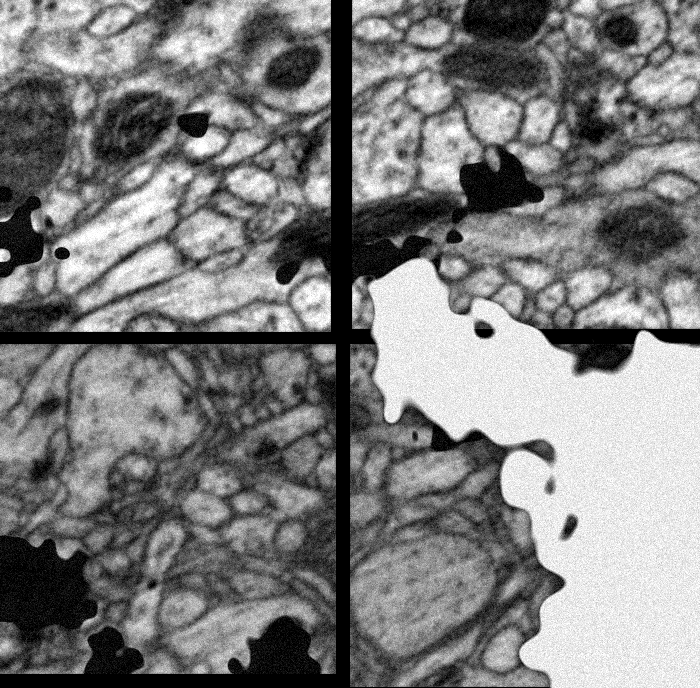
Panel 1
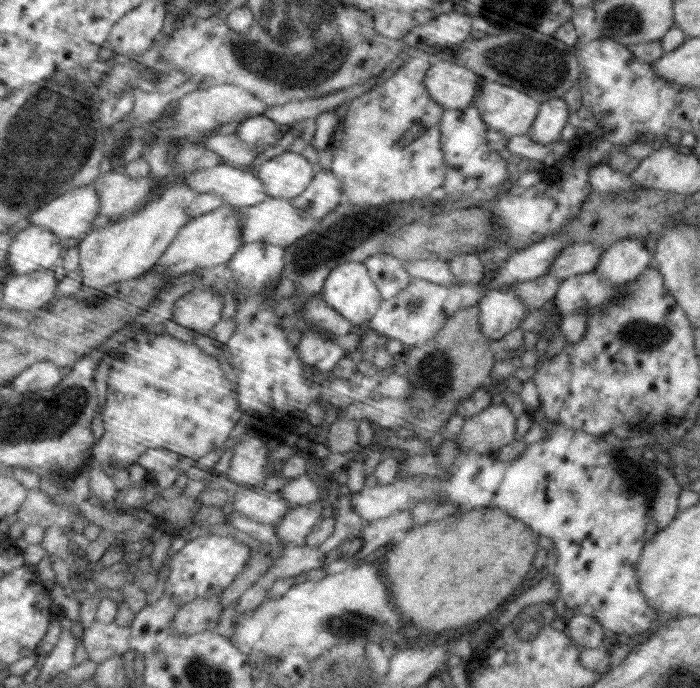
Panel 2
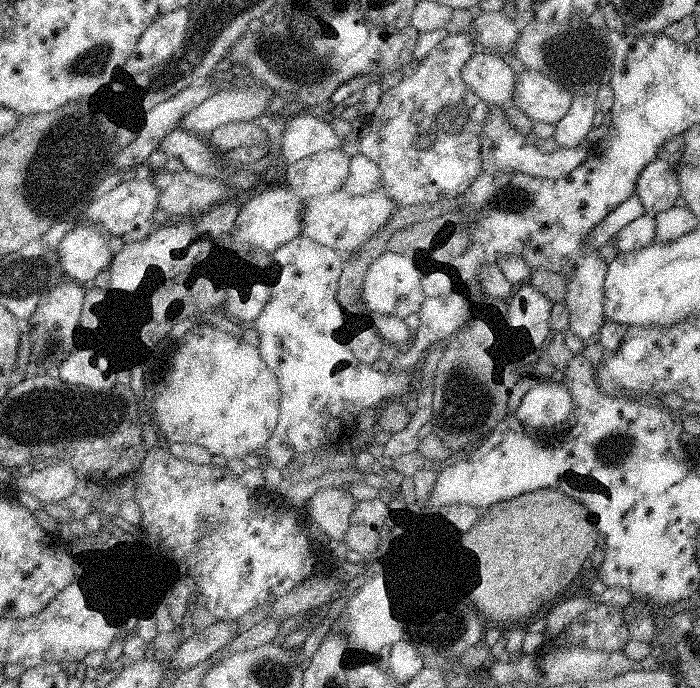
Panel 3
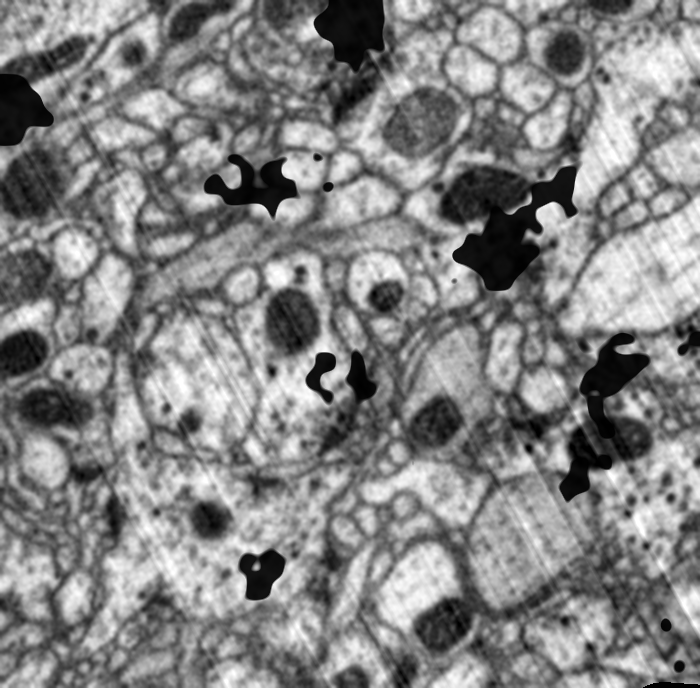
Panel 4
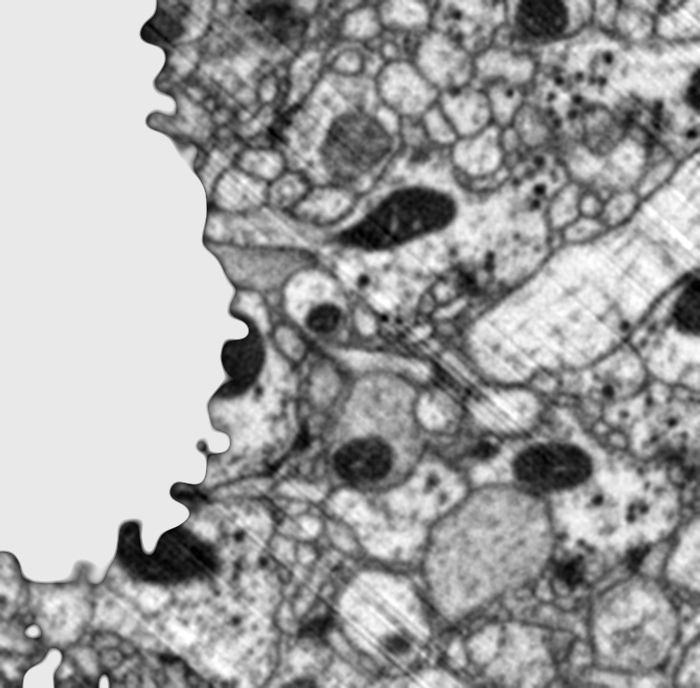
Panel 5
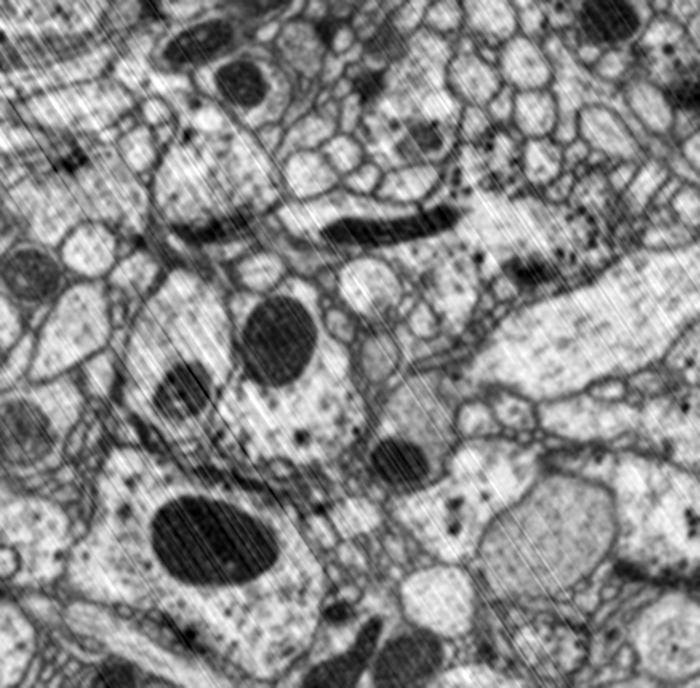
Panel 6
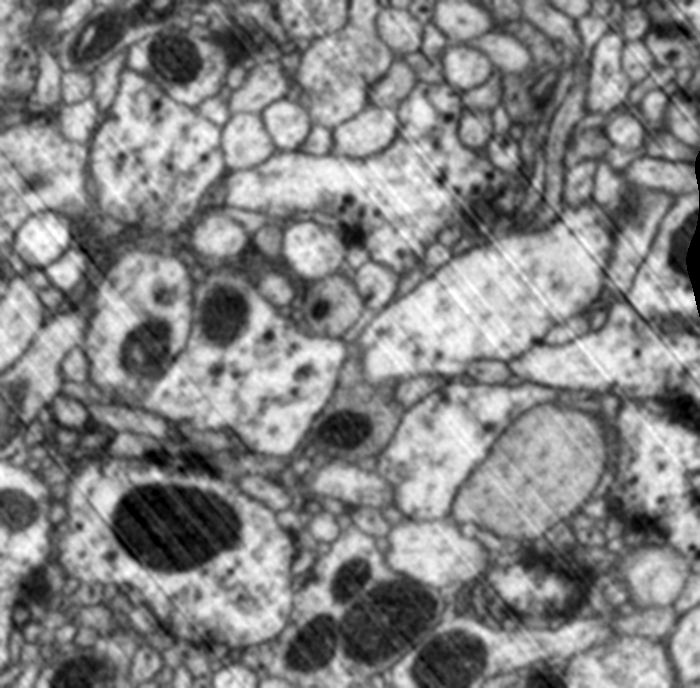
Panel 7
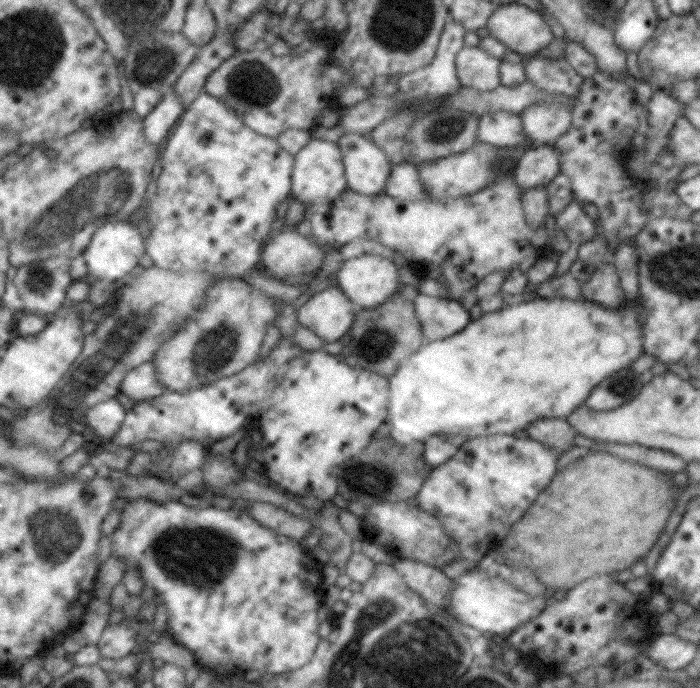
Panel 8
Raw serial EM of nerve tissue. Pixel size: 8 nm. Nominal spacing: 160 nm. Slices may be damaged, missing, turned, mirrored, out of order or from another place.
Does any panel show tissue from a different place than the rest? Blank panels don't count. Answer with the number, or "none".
none

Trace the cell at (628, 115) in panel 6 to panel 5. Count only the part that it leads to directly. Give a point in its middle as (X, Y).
(504, 100)

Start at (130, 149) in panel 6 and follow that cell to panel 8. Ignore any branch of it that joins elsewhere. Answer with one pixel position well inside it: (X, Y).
(156, 125)

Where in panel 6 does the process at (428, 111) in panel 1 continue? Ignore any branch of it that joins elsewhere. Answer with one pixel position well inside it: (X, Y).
(476, 81)

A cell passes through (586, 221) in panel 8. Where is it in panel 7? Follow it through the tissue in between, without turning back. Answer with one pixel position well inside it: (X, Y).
(503, 152)

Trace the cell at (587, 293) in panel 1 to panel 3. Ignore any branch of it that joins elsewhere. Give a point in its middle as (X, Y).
(673, 222)

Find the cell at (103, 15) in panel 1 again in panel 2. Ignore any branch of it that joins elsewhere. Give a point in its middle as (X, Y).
(133, 33)

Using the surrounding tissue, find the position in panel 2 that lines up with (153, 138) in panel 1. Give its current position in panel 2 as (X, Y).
(183, 127)

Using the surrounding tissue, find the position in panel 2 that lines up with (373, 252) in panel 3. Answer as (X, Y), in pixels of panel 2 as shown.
(339, 257)

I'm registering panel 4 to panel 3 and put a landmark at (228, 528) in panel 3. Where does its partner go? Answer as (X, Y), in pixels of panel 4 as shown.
(211, 526)

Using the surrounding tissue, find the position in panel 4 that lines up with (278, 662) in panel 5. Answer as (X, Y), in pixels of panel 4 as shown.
(342, 639)

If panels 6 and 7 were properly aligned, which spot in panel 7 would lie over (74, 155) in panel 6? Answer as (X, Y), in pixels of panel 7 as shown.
(7, 144)

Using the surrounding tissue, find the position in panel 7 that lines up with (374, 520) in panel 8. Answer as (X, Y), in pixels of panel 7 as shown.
(338, 482)

